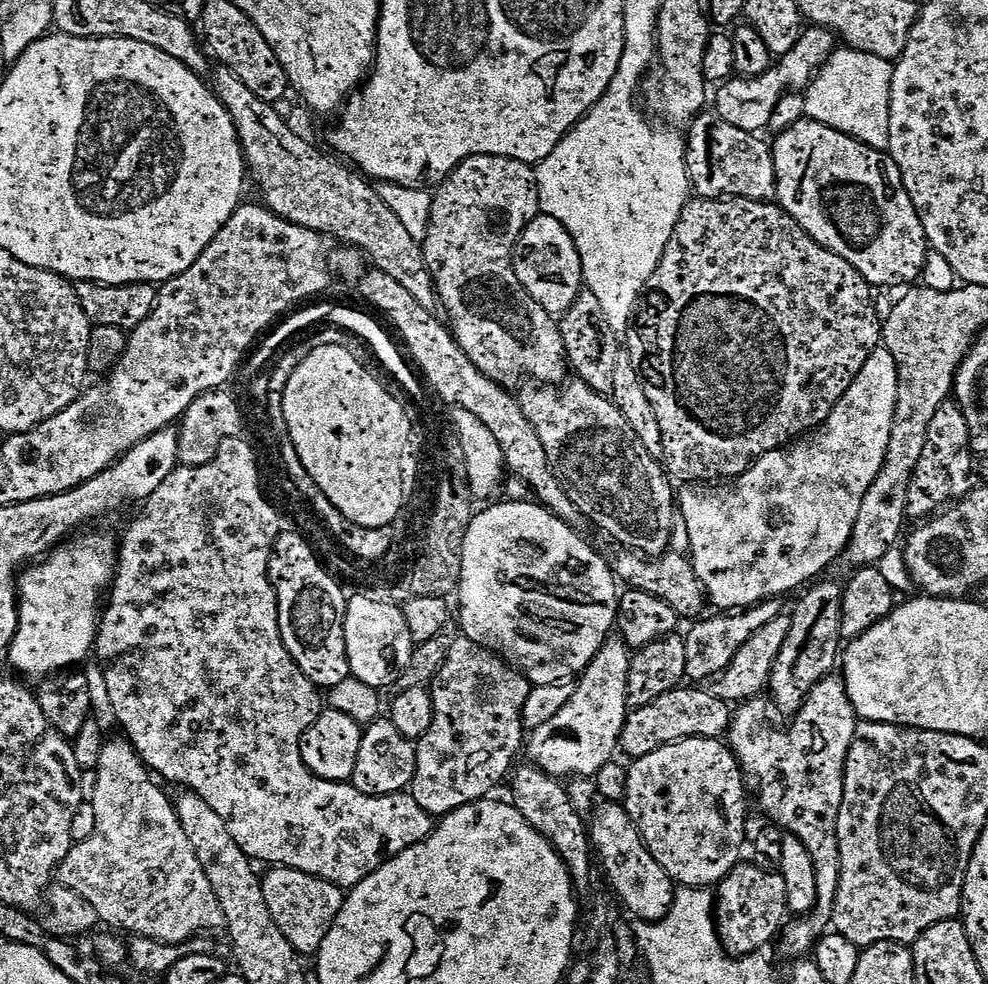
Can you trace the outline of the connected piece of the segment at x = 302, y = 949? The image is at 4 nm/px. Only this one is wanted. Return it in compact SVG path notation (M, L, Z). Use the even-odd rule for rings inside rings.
M275 867L267 872L270 873L267 874L265 880L263 877L260 885L267 910L271 914L275 927L290 943L297 955L313 957L319 952L337 914L332 912L332 904L328 904L328 892L324 892L324 900L320 900L320 904L324 904L324 916L320 916L320 908L316 908L316 904L312 904L312 900L316 900L316 896L320 896L320 892L316 892L316 888L300 889L300 884L328 883L325 879L318 879L316 876L304 876L300 871L294 871L290 868Z

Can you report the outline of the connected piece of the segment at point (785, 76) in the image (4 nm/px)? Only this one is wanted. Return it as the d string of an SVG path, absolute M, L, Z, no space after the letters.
M807 27L798 42L763 75L749 79L734 76L721 83L717 87L719 90L716 94L715 115L721 123L728 124L744 134L764 129L771 122L784 94L788 90L805 91L830 55L835 52L837 44L838 40L833 31L825 27Z

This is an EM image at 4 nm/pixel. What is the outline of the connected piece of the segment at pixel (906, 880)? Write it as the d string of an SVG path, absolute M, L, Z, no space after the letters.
M916 772L916 776L914 776L914 780L900 780L900 782L896 782L894 786L888 786L884 792L888 792L886 794L886 798L884 798L884 802L878 806L880 808L880 814L878 814L878 822L876 822L876 836L878 836L878 852L880 852L880 858L884 860L884 864L886 864L886 868L896 876L896 880L904 886L904 888L910 888L910 890L914 890L914 892L918 892L918 896L920 894L930 894L930 896L936 896L944 888L946 884L950 882L950 871L952 871L956 866L956 861L959 861L960 855L957 853L957 844L956 844L956 834L958 830L954 830L952 826L948 825L948 822L944 822L942 820L942 816L926 802L926 798L922 796L922 790L928 790L928 788L922 788L922 782L918 782L918 772Z

